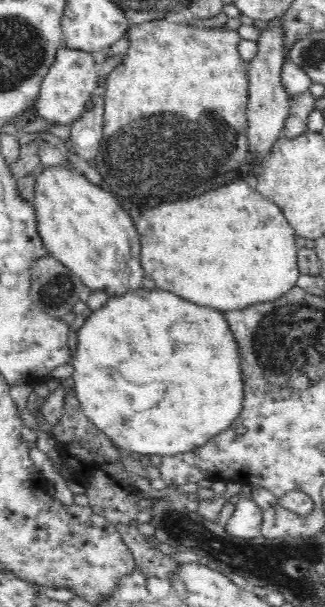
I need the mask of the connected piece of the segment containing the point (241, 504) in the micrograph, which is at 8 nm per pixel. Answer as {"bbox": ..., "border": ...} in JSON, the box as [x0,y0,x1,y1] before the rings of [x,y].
{"bbox":[225,496,264,538],"border":[[[238,496],[234,499],[235,511],[225,526],[226,531],[238,538],[261,536],[264,513],[252,500]]]}

